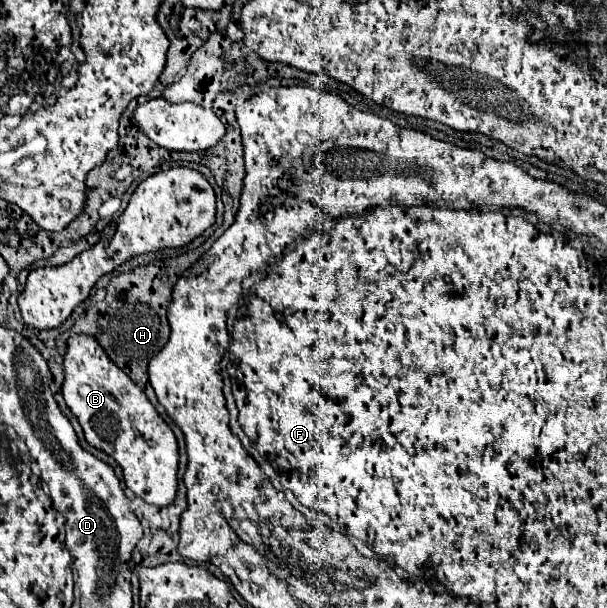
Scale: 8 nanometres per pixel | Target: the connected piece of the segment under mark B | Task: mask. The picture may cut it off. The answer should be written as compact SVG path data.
M73 334L67 340L67 348L63 354L63 374L65 374L65 380L61 384L61 394L69 410L77 416L85 432L85 440L93 448L109 454L121 466L125 484L135 496L155 506L171 504L177 494L177 464L179 464L177 440L173 430L167 426L167 422L147 400L145 392L117 364L109 360L101 344L89 334Z

